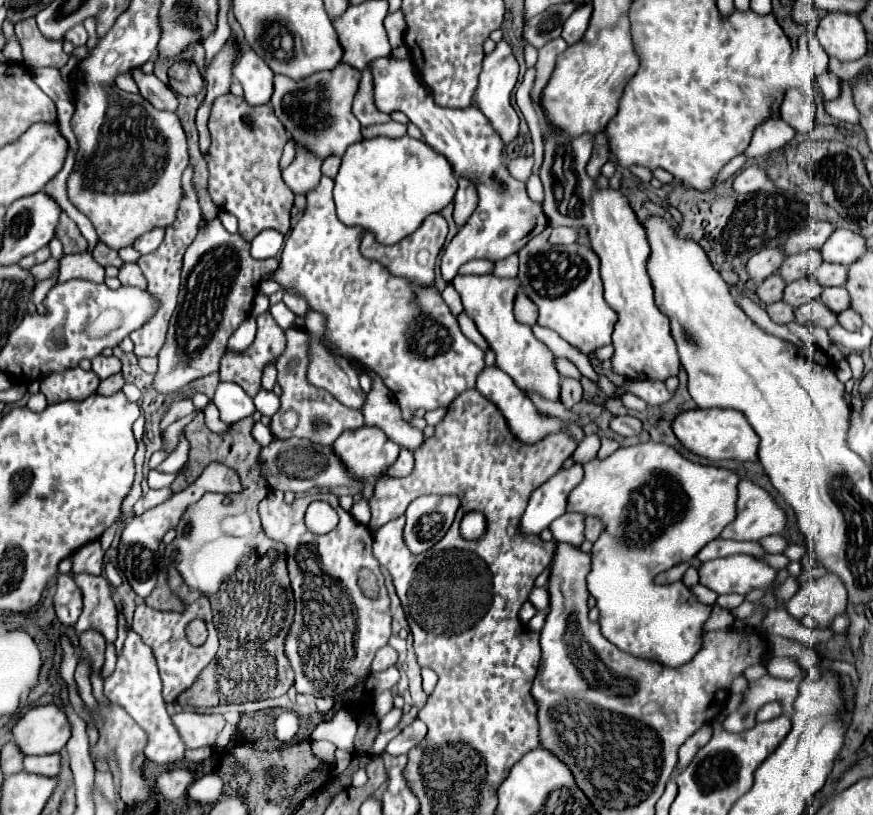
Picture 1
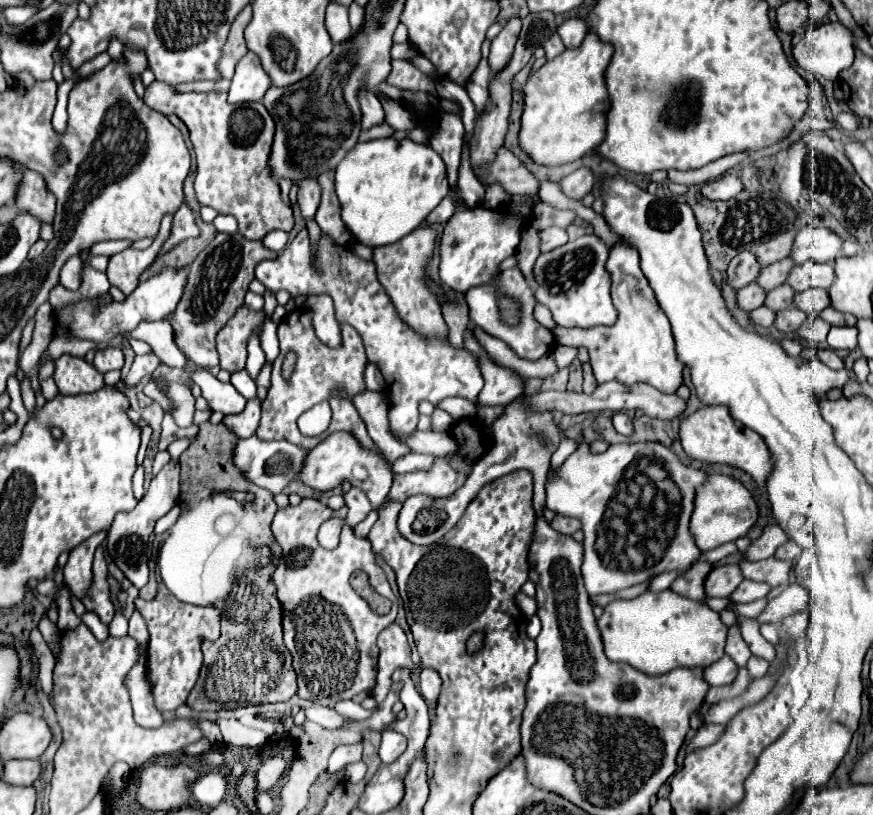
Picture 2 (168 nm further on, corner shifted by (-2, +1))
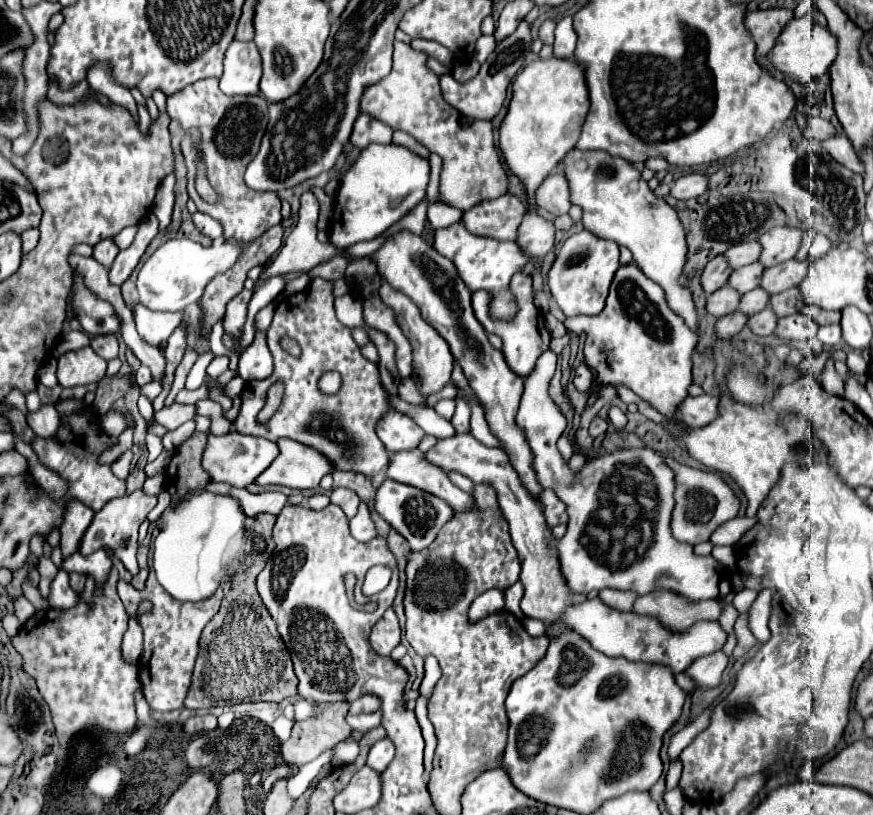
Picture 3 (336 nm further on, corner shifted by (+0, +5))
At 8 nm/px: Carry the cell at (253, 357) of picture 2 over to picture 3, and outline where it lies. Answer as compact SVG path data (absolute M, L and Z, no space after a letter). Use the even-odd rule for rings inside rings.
M306 191L302 195L302 205L300 205L300 213L298 213L298 223L288 231L288 237L286 237L286 243L282 245L282 249L278 251L278 257L272 261L270 267L266 267L260 275L260 283L264 283L264 279L272 277L272 275L282 275L282 273L302 273L302 271L310 271L312 267L320 265L320 263L326 263L328 259L332 259L338 251L334 251L334 247L330 247L328 243L320 243L316 239L316 221L318 221L318 199L312 191Z

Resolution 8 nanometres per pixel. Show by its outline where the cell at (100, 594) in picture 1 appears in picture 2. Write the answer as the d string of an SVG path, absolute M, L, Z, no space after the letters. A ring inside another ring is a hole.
M106 533L94 535L92 539L88 539L88 543L82 543L82 547L76 547L70 551L70 559L64 567L64 581L78 599L84 599L92 587L94 551L104 539L106 539Z

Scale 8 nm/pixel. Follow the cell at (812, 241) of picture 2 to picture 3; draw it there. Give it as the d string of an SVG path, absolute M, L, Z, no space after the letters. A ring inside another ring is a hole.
M774 227L758 237L758 243L762 247L758 263L762 263L764 269L774 267L778 263L794 259L794 251L798 251L798 243L802 241L802 235L806 229L792 229L792 227Z

